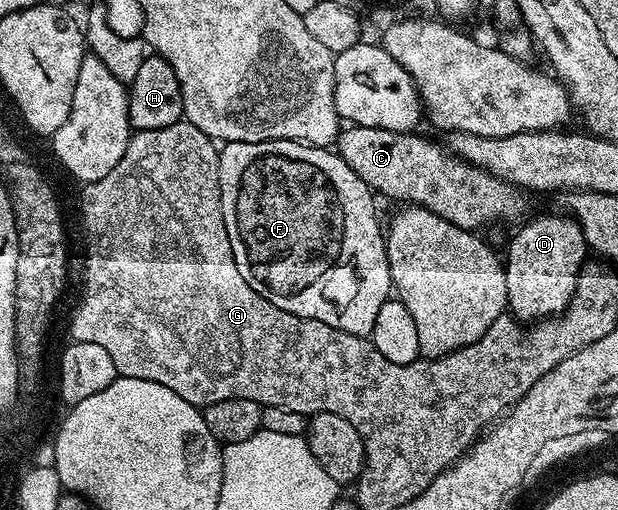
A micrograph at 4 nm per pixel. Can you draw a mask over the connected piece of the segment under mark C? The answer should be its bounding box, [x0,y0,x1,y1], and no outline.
[335,124,521,231]

